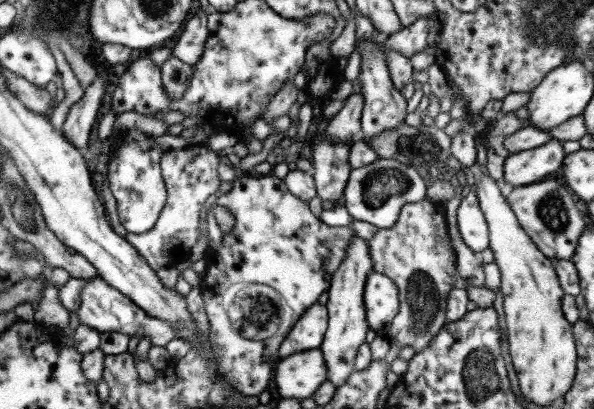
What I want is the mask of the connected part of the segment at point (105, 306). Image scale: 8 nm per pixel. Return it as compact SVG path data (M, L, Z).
M96 276L84 282L80 290L80 306L75 310L79 324L84 324L96 332L118 332L126 336L138 336L138 340L148 338L150 345L165 346L172 338L176 338L176 330L158 318L149 317L141 308L138 308L127 296L108 286L102 278Z

